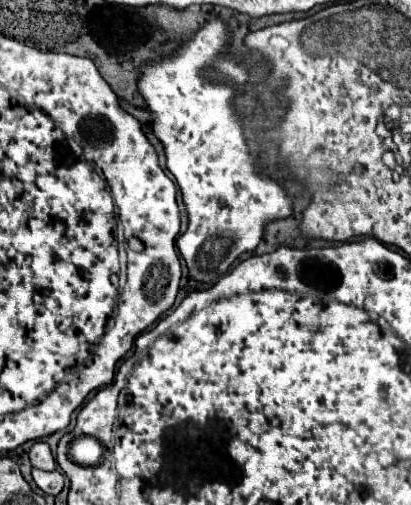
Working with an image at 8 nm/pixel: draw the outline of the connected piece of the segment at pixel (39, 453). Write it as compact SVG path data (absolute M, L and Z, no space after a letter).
M36 442L32 446L30 462L34 468L40 468L40 470L56 470L56 460L54 460L50 446L46 442Z

